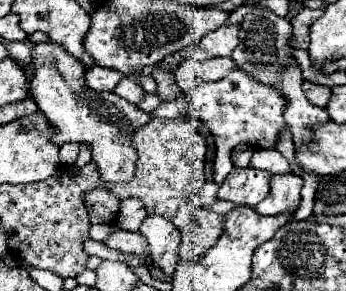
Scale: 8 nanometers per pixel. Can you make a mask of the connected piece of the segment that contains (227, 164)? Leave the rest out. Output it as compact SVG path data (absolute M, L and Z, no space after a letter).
M239 68L217 82L199 84L189 94L189 106L185 108L185 114L189 118L201 120L215 140L215 182L217 184L221 184L233 168L231 150L235 146L249 144L255 148L275 148L279 130L285 126L283 108L285 108L285 98L275 88L255 82Z

